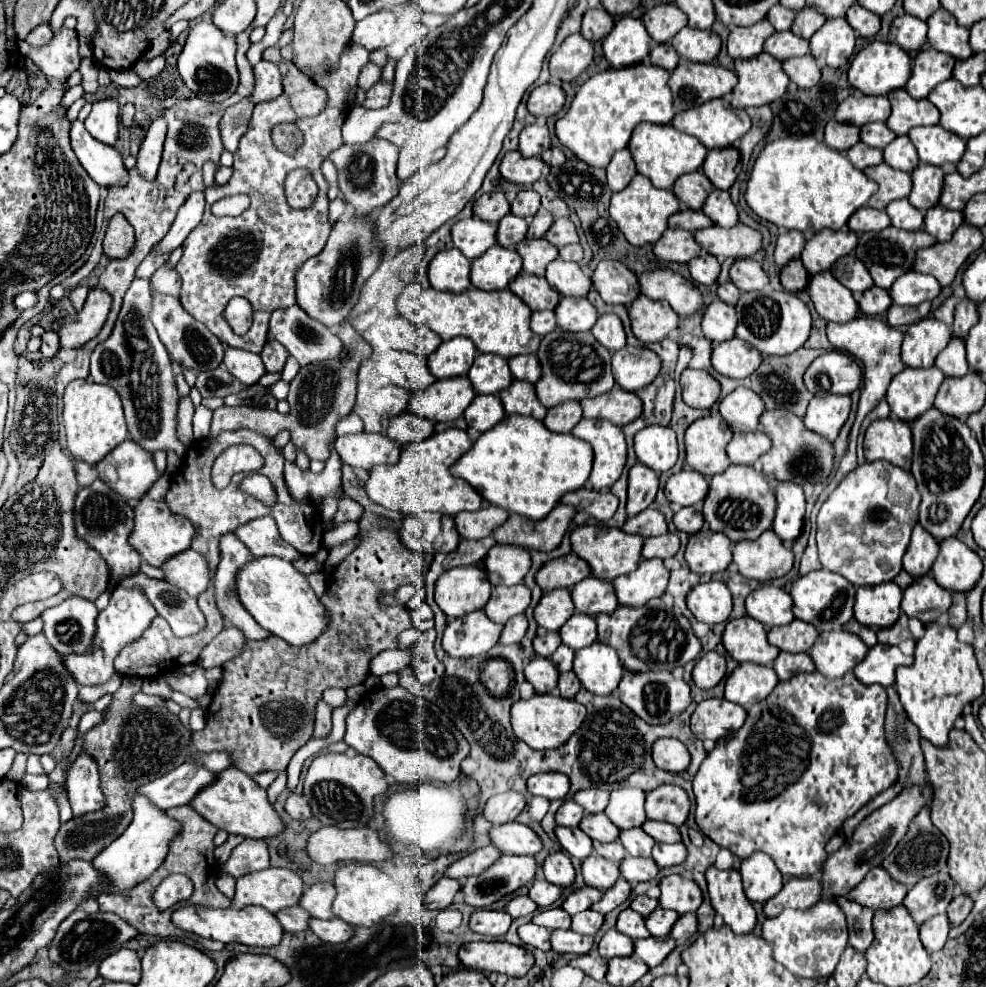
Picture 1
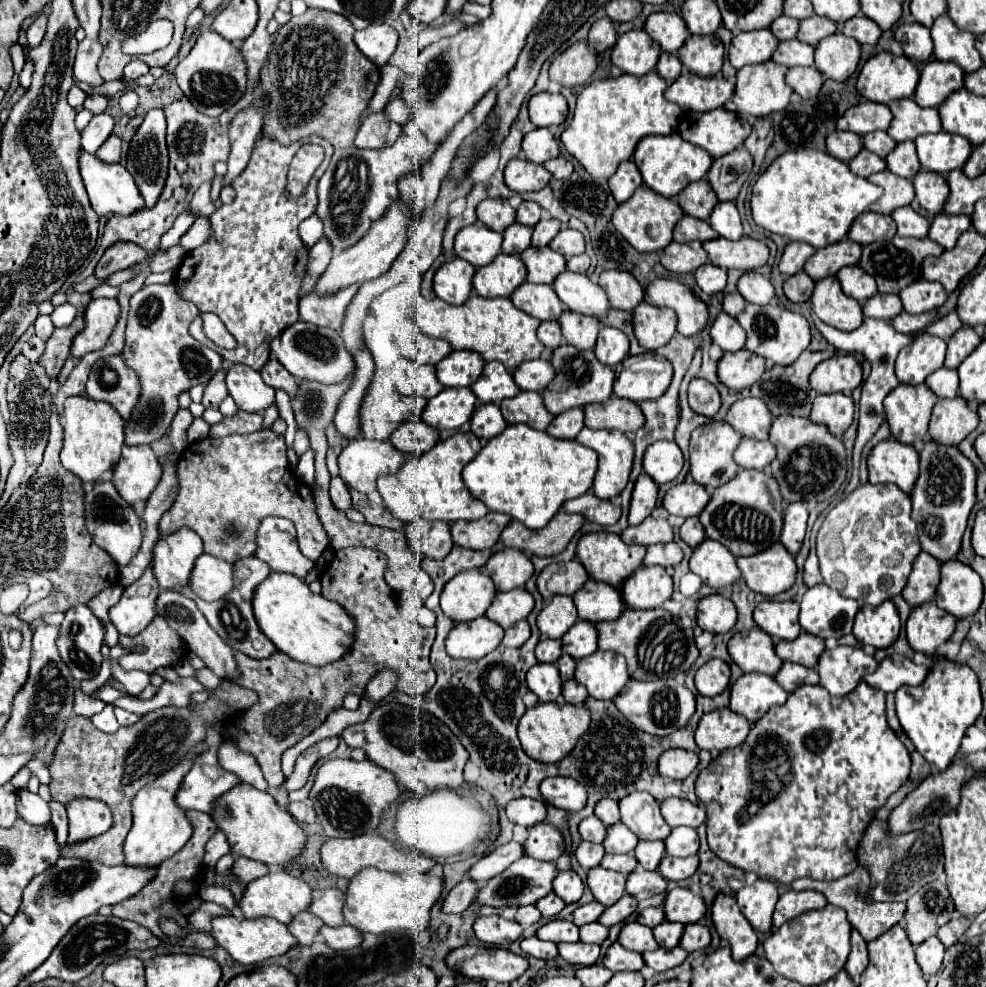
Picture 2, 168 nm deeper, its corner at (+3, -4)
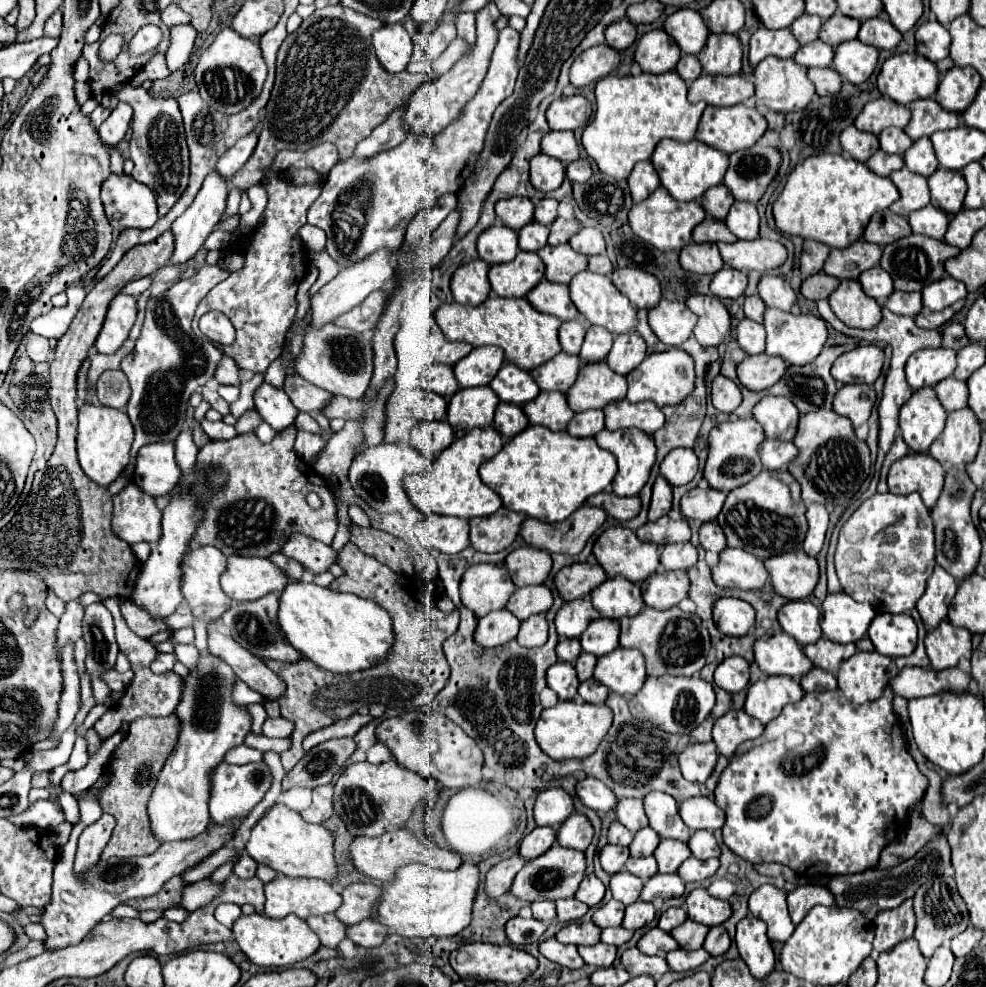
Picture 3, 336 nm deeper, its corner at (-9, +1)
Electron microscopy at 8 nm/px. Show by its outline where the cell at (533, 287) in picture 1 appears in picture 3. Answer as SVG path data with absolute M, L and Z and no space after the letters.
M541 280L529 294L527 300L543 314L557 316L567 322L577 318L577 308L571 304L569 288L565 284L553 284L549 280Z

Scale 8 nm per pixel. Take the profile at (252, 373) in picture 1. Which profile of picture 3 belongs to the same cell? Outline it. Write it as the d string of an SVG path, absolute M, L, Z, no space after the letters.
M263 382L261 388L255 392L255 410L277 432L293 426L299 414L297 408L293 408L289 396L283 390L269 386L267 382Z

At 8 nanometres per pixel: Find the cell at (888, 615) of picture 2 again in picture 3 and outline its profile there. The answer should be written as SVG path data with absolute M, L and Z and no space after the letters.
M879 614L869 628L869 638L875 650L889 658L909 656L917 646L917 624L907 614Z

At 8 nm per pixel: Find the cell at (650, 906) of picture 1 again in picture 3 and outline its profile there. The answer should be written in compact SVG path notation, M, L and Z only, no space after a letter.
M669 908L669 910L665 910L665 912L661 914L661 918L659 918L659 928L665 930L665 932L671 932L673 928L681 926L685 920L687 920L685 908Z

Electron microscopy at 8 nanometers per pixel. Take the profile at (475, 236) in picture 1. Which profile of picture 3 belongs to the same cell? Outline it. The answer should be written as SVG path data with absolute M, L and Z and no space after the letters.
M491 226L487 228L477 242L479 256L487 264L501 264L501 262L511 262L517 254L517 232L505 226Z

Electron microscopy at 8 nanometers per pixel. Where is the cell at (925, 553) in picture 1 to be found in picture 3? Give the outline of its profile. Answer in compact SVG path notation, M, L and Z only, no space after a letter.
M937 566L933 576L929 578L923 598L917 602L919 616L929 630L937 628L947 618L949 600L953 600L955 592L957 592L957 582L953 580L953 576L949 576L943 568Z

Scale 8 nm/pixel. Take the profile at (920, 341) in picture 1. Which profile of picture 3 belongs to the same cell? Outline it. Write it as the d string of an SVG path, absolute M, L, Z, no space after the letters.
M929 348L929 350L917 350L913 356L909 356L905 374L907 384L913 390L935 386L941 380L949 378L955 370L955 352L949 348Z

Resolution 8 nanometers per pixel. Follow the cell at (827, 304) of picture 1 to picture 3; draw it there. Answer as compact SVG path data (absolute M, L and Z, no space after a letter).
M841 280L839 288L829 296L831 310L837 318L851 328L873 328L881 320L879 304L869 298L859 280Z

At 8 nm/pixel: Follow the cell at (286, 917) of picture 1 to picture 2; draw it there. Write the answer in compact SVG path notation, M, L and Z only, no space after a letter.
M301 911L297 917L293 917L293 921L287 925L287 929L299 941L299 945L311 945L317 937L321 925L323 925L323 921L319 917L315 917L309 911Z

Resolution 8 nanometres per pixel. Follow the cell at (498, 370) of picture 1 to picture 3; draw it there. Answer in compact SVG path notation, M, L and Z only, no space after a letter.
M511 362L503 364L503 368L499 370L499 374L493 378L489 386L497 392L497 396L503 402L519 404L519 406L537 398L537 394L541 392L533 376L527 370L521 370Z

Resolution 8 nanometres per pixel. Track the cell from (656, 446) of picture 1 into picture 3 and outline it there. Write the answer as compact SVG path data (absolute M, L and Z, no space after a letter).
M689 448L671 450L661 462L661 476L671 486L689 484L697 474L697 456Z

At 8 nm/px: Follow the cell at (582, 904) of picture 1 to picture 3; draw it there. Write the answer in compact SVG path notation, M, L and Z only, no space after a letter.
M611 900L611 902L607 902L607 904L603 904L601 908L595 910L593 922L595 922L599 928L621 926L623 916L625 916L625 906L623 906L621 902L617 902L617 900Z

